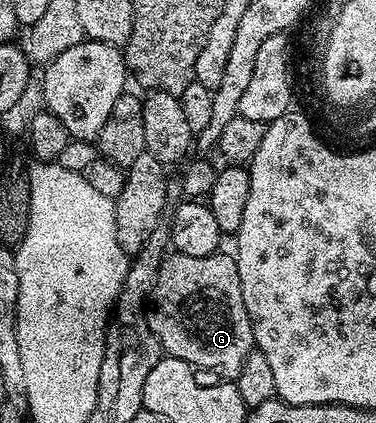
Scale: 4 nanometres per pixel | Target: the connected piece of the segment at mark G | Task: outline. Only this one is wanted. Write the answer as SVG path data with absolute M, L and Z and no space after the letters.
M219 250L204 258L192 258L171 251L158 271L148 315L165 355L180 358L198 370L223 368L237 374L255 342L240 290L238 261L224 253Z

